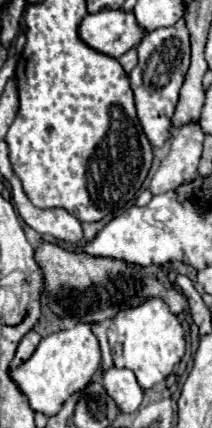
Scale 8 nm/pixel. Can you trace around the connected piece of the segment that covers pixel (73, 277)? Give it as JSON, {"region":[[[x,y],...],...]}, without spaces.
{"region":[[[44,240],[38,244],[34,260],[44,276],[42,298],[58,318],[74,318],[76,322],[112,320],[112,316],[126,306],[134,308],[150,298],[162,298],[172,314],[180,314],[188,308],[186,296],[182,296],[172,282],[168,284],[168,276],[158,266],[136,266],[124,260],[84,256],[84,252],[66,250]]]}

